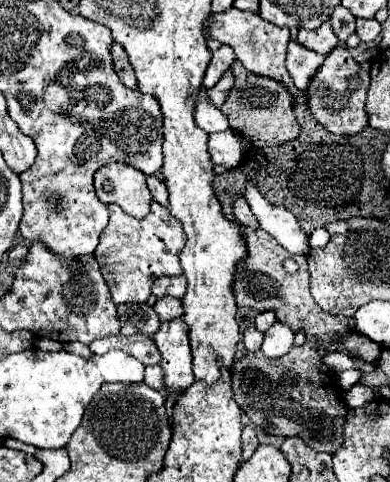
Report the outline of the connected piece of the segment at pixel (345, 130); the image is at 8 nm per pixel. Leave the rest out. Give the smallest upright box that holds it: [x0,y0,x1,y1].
[306,47,370,135]

